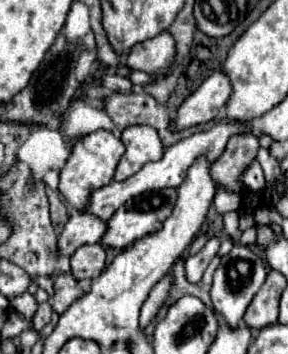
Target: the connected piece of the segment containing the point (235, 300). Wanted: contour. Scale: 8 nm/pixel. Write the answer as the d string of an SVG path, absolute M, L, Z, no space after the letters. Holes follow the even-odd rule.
M236 245L226 257L222 257L222 263L220 263L220 267L218 267L216 273L214 273L214 283L212 283L212 289L210 289L210 297L212 297L214 309L228 321L228 325L230 325L232 329L236 329L236 327L242 325L244 311L246 311L246 307L250 305L252 297L254 297L254 295L258 293L258 289L262 287L264 279L266 279L266 265L264 265L264 261L262 261L256 253L252 253L248 247ZM236 261L246 261L246 263L250 265L250 275L248 275L248 277L242 277L242 275L236 271L236 267L234 267Z

